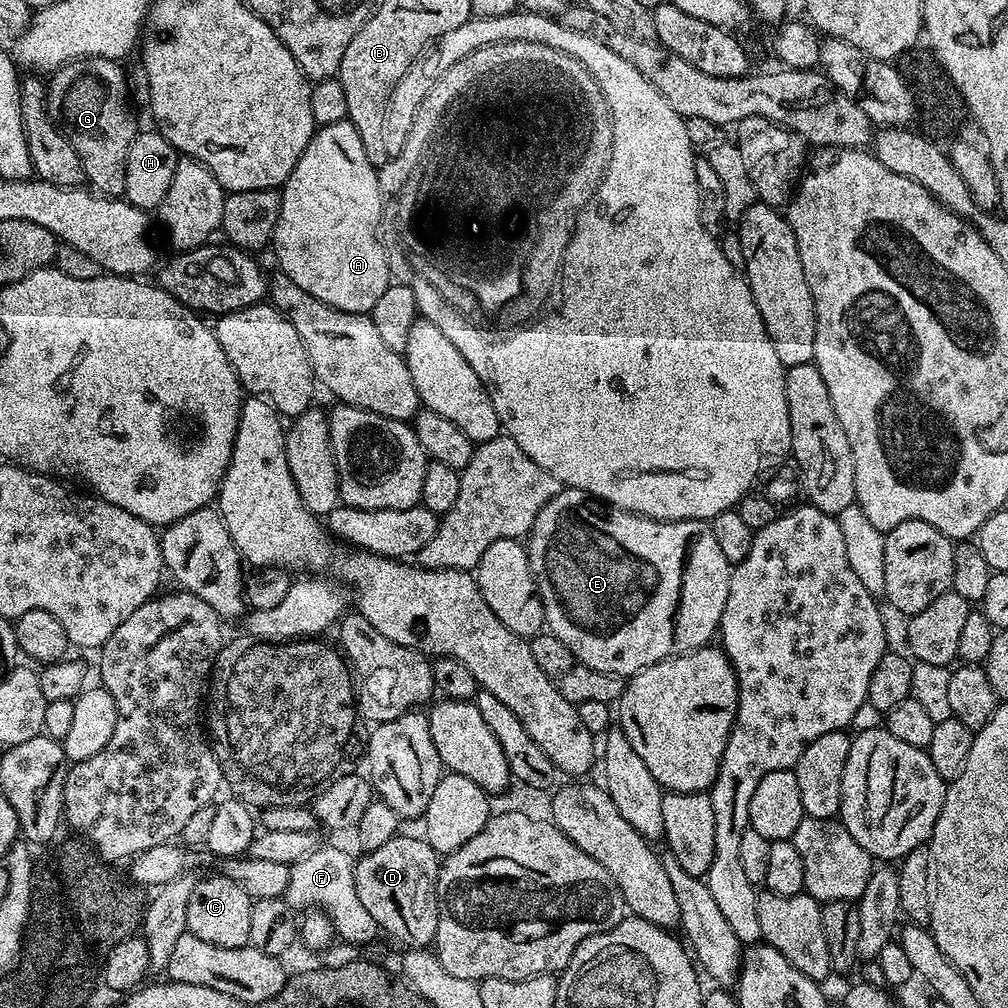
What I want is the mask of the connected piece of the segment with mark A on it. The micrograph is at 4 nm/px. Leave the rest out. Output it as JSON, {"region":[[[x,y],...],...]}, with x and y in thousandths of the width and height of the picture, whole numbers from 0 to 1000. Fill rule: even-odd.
{"region":[[[340,119],[314,126],[278,190],[276,224],[272,224],[268,243],[269,249],[274,249],[277,269],[304,288],[304,292],[312,292],[312,296],[340,310],[368,311],[371,300],[375,300],[379,288],[383,288],[387,281],[385,251],[378,242],[375,229],[377,194],[374,170],[367,157],[363,157],[355,129],[351,129],[345,119]]]}

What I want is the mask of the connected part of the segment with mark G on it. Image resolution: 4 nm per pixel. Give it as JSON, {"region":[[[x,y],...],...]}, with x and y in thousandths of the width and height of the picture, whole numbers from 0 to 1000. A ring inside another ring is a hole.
{"region":[[[84,56],[82,60],[63,63],[51,72],[47,80],[48,112],[83,162],[84,180],[96,191],[112,196],[122,195],[125,188],[125,149],[137,130],[137,124],[127,112],[127,79],[119,66],[116,61],[107,60],[104,56]]]}

